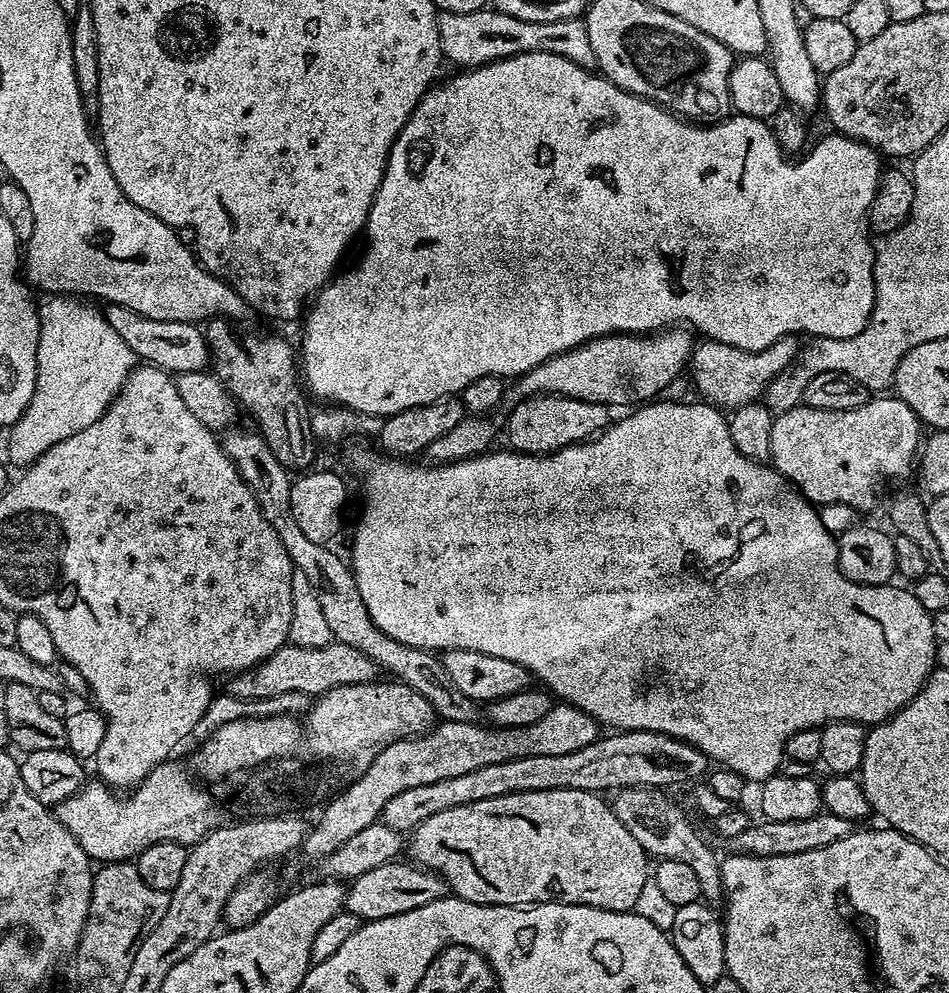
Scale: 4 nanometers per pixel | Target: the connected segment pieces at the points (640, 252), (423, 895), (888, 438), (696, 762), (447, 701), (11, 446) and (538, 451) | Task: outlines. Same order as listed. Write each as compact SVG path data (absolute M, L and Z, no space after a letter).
M527 52L527 53L526 53L526 54L518 54L518 55L517 55L517 56L511 56L511 57L510 57L510 58L506 58L506 59L505 59L505 60L496 60L496 61L495 61L495 62L494 62L494 63L492 63L492 64L482 64L482 65L480 65L480 67L478 67L478 68L469 68L469 69L467 69L467 70L460 70L460 71L457 71L457 73L458 73L458 74L457 74L457 76L452 76L452 77L450 77L450 78L449 78L449 80L444 80L444 81L442 81L442 80L443 80L443 79L441 79L441 80L440 80L440 81L439 81L439 83L437 83L437 84L436 84L436 85L435 85L435 86L433 86L433 87L431 87L431 88L429 88L429 89L428 89L428 91L427 91L427 92L425 92L425 94L424 94L424 96L423 96L423 97L422 97L422 99L420 99L420 101L419 101L419 102L418 102L418 106L417 106L417 107L416 107L416 108L415 108L415 109L414 109L414 110L413 110L413 111L412 111L412 116L411 116L411 117L410 117L410 119L409 119L409 120L408 120L408 121L407 121L407 122L406 122L406 126L405 126L405 127L404 127L404 129L403 129L403 130L401 130L401 132L400 132L400 133L399 133L399 134L398 134L398 138L397 138L397 139L396 139L396 141L394 141L394 143L392 143L392 149L391 149L391 150L390 150L390 154L389 154L389 155L388 155L388 161L387 161L387 162L386 162L386 170L385 170L385 171L384 171L384 173L383 173L383 174L382 174L382 182L381 182L381 183L380 183L380 185L379 185L379 186L378 186L378 190L377 190L377 191L376 191L376 197L375 197L375 198L374 198L374 202L373 202L373 203L372 203L372 205L371 205L371 206L370 206L370 214L369 214L369 215L368 215L368 223L367 223L367 225L366 225L366 237L367 237L367 236L368 236L368 241L366 241L366 242L365 242L365 244L364 244L364 253L362 253L362 254L361 254L361 256L360 256L360 261L358 261L358 262L357 262L357 264L356 264L356 265L354 265L354 266L353 266L353 268L352 268L352 269L350 269L350 270L349 270L349 272L344 272L344 271L341 271L341 272L340 272L340 273L339 273L339 274L337 274L337 275L335 275L335 276L333 276L333 277L332 277L332 279L331 279L331 280L329 280L329 281L328 281L328 283L327 283L327 284L325 284L325 285L324 285L324 287L323 287L323 288L321 288L321 289L320 289L320 291L319 291L319 292L317 292L317 293L315 293L315 296L314 296L314 299L313 299L313 300L312 300L312 301L311 301L311 304L310 304L310 307L309 307L309 308L308 308L308 309L307 309L307 312L306 312L306 315L305 315L305 316L304 316L304 317L303 317L303 320L304 320L304 319L305 319L305 320L304 320L304 341L302 341L302 342L301 342L301 344L300 344L300 348L299 348L299 344L298 344L298 352L299 352L299 355L300 355L300 356L301 356L301 357L302 357L302 380L303 380L303 383L304 383L304 384L305 384L305 385L306 385L306 388L307 388L307 391L308 391L308 392L309 392L309 393L311 393L311 395L312 395L312 396L313 396L313 397L315 397L315 396L314 396L314 395L316 395L316 396L317 396L317 398L318 398L318 399L320 399L320 402L324 402L324 401L328 401L328 402L331 402L331 403L332 403L332 404L333 404L333 405L336 405L336 406L339 406L339 407L341 407L341 408L348 408L348 409L350 409L350 411L352 411L352 412L359 412L359 413L360 413L360 415L361 415L361 416L363 416L363 417L365 417L365 418L371 418L371 416L380 416L380 417L379 417L379 418L387 418L387 417L389 417L389 416L393 416L393 415L394 415L394 414L398 414L398 413L399 413L399 412L401 412L401 411L402 411L402 410L410 410L410 409L411 409L411 408L413 408L413 407L414 407L414 406L426 406L426 405L427 405L427 404L429 404L429 403L430 403L430 402L434 402L434 401L435 401L435 400L440 400L440 399L442 399L442 398L443 398L443 397L444 397L444 396L456 396L456 395L457 395L457 394L460 394L460 393L463 393L463 391L464 391L464 388L465 388L465 387L466 387L466 386L470 386L470 382L474 382L474 378L486 378L486 377L487 377L487 376L499 376L499 377L501 377L501 378L509 378L509 377L508 377L508 376L512 376L512 377L511 377L511 378L519 378L519 377L522 377L522 376L525 376L525 375L526 375L526 374L527 374L527 372L529 372L529 371L530 371L530 370L534 370L534 366L538 366L538 365L539 365L539 364L541 364L541 363L542 363L542 362L546 362L546 361L547 361L547 360L549 360L549 359L550 359L550 358L554 358L554 357L555 357L555 356L557 356L557 355L558 355L558 354L562 354L562 353L563 353L563 352L565 352L565 351L566 351L566 350L570 350L570 349L571 349L571 348L576 348L576 347L578 347L578 346L579 346L579 345L580 345L580 344L585 344L585 342L587 342L587 340L593 340L593 339L594 339L594 338L598 338L598 337L599 337L599 336L610 336L610 335L613 335L613 334L651 334L651 333L653 333L653 332L658 332L658 331L661 331L661 330L663 330L663 329L665 329L665 328L667 328L667 327L669 327L669 326L676 326L676 325L680 325L680 326L687 326L687 327L688 327L688 328L689 328L689 329L691 329L691 331L692 331L692 332L693 332L693 333L696 333L696 334L699 334L699 332L701 332L701 333L700 333L700 334L699 334L699 335L700 335L700 336L701 336L701 337L703 337L703 339L706 339L706 340L717 340L717 341L718 341L718 342L722 342L722 343L723 343L723 344L725 344L725 345L726 345L726 346L734 346L734 347L735 347L735 348L737 348L737 349L738 349L738 350L742 350L742 351L743 351L743 352L761 352L761 351L762 351L762 350L766 350L766 349L767 349L767 348L769 348L769 347L770 347L770 345L772 345L772 344L773 344L773 343L774 343L774 342L778 342L778 341L779 341L779 340L782 340L782 339L785 339L785 338L792 338L792 335L794 335L794 334L795 334L795 332L805 332L805 334L806 334L806 335L805 335L805 337L808 337L808 338L815 338L815 337L817 337L817 336L821 336L821 337L822 337L822 338L850 338L850 337L851 337L851 336L853 336L853 335L854 335L854 334L858 334L858 333L859 333L859 332L861 332L861 331L862 331L862 329L863 329L863 328L864 328L864 327L865 327L865 326L867 326L867 325L868 325L868 319L869 319L869 318L870 318L870 314L871 314L871 313L872 313L872 307L873 307L873 306L874 306L874 302L875 302L875 301L876 301L876 283L875 283L875 282L874 282L874 274L873 274L873 273L872 273L872 261L873 261L873 259L874 259L874 244L873 244L873 241L872 241L872 240L871 240L871 239L870 239L870 240L869 240L869 241L868 241L868 236L869 236L869 237L870 237L870 229L869 229L869 212L870 212L870 210L871 210L871 204L872 204L872 203L873 203L873 202L874 202L874 200L875 200L875 196L876 196L876 192L877 192L877 191L878 191L878 190L879 190L879 186L880 186L880 180L881 180L881 175L882 175L882 167L881 167L881 168L880 168L880 160L881 160L881 161L882 161L882 156L881 156L881 153L879 153L879 152L877 152L877 151L876 151L876 149L874 149L874 148L872 148L872 147L870 147L870 146L869 146L869 145L868 145L868 144L863 144L863 142L861 142L861 140L852 140L852 139L850 139L850 137L849 137L849 136L842 136L842 135L839 135L839 134L831 134L831 135L832 135L832 136L824 136L824 137L822 137L822 138L821 138L821 140L820 140L820 141L818 141L818 142L817 142L817 144L816 144L816 145L814 145L814 144L815 144L815 143L813 143L813 144L812 144L812 145L811 145L811 147L809 147L809 148L808 148L808 149L807 149L807 151L805 151L805 152L804 152L804 153L803 153L803 155L801 155L801 156L800 156L800 157L799 157L799 159L797 159L797 160L800 160L800 159L801 159L801 160L800 160L800 161L798 161L798 162L797 162L797 164L795 164L795 162L794 162L794 161L792 161L792 160L795 160L795 159L792 159L792 158L789 158L789 157L788 157L788 156L787 156L787 155L786 155L786 154L785 154L785 153L784 153L784 151L783 151L783 150L781 150L781 148L780 148L780 147L779 147L779 146L778 146L778 142L777 142L777 141L776 141L776 139L775 139L775 138L774 138L774 134L773 134L773 133L772 133L772 129L771 129L771 127L769 127L769 125L768 125L768 124L767 124L767 123L765 123L765 121L764 121L764 120L759 120L759 119L758 119L758 118L754 118L754 117L753 117L753 116L741 116L741 115L739 115L739 114L732 114L732 115L729 115L729 116L728 116L728 117L727 117L727 118L725 118L725 119L722 119L722 120L718 120L718 121L715 121L715 122L712 122L712 123L709 123L709 124L708 124L708 125L707 125L707 126L705 126L705 125L704 125L704 124L703 124L703 123L700 123L700 122L689 122L689 121L687 121L687 120L685 120L685 119L683 119L683 118L681 118L681 117L679 117L679 116L677 116L677 115L676 115L676 113L674 113L674 112L670 112L670 111L668 111L668 109L667 109L667 108L662 108L662 107L660 107L660 105L658 105L658 104L655 104L655 103L654 103L654 102L650 102L650 101L649 101L649 100L643 100L643 98L641 98L641 96L636 96L636 95L634 95L634 93L632 93L632 92L627 92L627 91L626 91L626 90L622 90L622 89L621 89L621 88L620 88L620 87L619 87L619 86L617 86L617 85L616 85L616 84L615 84L615 83L614 83L614 82L610 82L610 81L609 81L609 80L608 80L608 79L606 79L606 77L605 77L605 76L604 76L604 75L603 75L603 74L601 74L601 73L600 73L600 72L599 72L599 71L596 71L596 70L593 70L593 69L592 69L592 68L583 68L583 67L582 67L582 66L578 66L578 65L577 65L577 64L575 64L575 63L574 63L574 62L570 62L570 60L569 60L569 59L568 59L568 58L562 58L562 57L561 57L561 56L559 56L559 55L558 55L558 54L550 54L550 53L549 53L549 52Z
M397 858L389 864L374 866L374 870L366 870L366 874L358 874L358 878L351 880L346 888L347 912L367 922L394 914L406 914L406 910L418 910L418 906L426 906L449 895L448 884L437 872L421 868L415 862L403 864L402 861Z
M895 394L869 398L854 410L818 410L806 403L779 413L770 430L770 463L779 470L814 506L842 501L846 506L863 510L872 508L887 480L900 480L913 475L922 447L922 422Z
M638 730L637 732L613 731L612 736L601 735L590 746L582 746L582 750L574 750L570 754L542 754L514 758L510 762L498 762L498 766L482 766L478 770L470 770L470 774L458 774L458 778L442 778L442 782L426 782L426 786L413 786L394 794L384 806L382 823L398 830L401 834L411 833L430 814L438 814L441 810L450 810L450 806L466 806L466 802L482 802L486 798L498 798L515 792L530 790L558 790L559 788L577 788L597 794L603 793L603 788L619 790L621 788L658 788L667 789L667 784L680 784L683 780L695 781L709 771L710 761L692 744L674 738L670 734L658 734Z
M233 427L223 433L224 452L235 462L240 477L250 486L264 517L270 522L270 526L274 526L278 538L282 538L282 546L286 546L286 554L290 554L293 565L300 568L306 574L306 578L310 578L310 586L314 586L318 594L322 615L330 626L333 641L354 646L354 650L373 660L379 669L384 671L385 668L392 675L389 677L418 690L418 694L422 694L422 698L430 702L430 706L441 721L475 721L479 717L476 716L479 712L481 715L481 705L466 698L466 694L458 690L456 683L450 679L450 674L446 674L443 659L435 651L406 646L383 632L370 618L366 602L362 602L356 575L353 574L349 561L345 557L343 560L338 553L331 552L328 544L310 542L310 538L302 534L302 526L298 526L298 521L294 519L294 506L290 506L293 477L289 469L284 468L282 462L278 462L278 458L274 458L274 450L270 450L270 446L259 431L247 432L240 427Z
M52 296L47 300L49 301L42 304L38 310L40 324L34 394L22 418L8 430L10 434L6 452L17 468L28 467L50 446L93 425L112 404L126 377L136 366L136 357L130 346L110 326L100 310L96 311L84 305L87 303L70 296Z
M525 396L511 405L512 413L508 416L508 444L514 452L528 452L531 456L543 456L555 452L558 448L565 448L571 444L578 444L581 440L590 440L593 436L604 431L610 423L609 405L598 402L582 402L578 398L565 396Z

